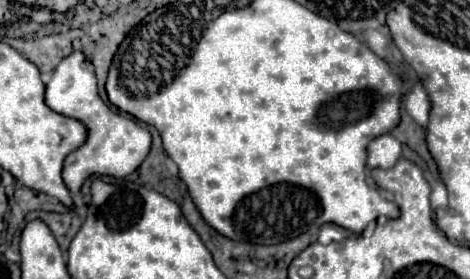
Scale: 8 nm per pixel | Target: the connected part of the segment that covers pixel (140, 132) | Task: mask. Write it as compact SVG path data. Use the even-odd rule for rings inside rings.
M81 52L69 54L55 68L53 78L45 90L45 104L57 114L79 120L87 128L85 144L79 146L75 152L71 152L63 162L63 182L71 192L79 192L83 182L93 174L113 176L113 178L123 178L127 174L133 174L149 154L151 148L149 130L137 124L135 120L113 112L103 104L103 100L97 94L97 78L93 64L85 60Z

